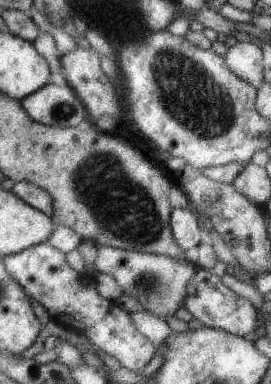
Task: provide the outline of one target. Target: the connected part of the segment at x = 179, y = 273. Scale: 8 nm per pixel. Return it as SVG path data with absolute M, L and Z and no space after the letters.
M108 245L98 246L98 255L94 261L99 272L111 275L122 287L123 292L131 294L143 306L144 310L167 320L168 315L181 306L185 306L186 284L193 282L198 271L196 264L185 259L172 259L166 255L155 255L138 251L127 251Z

